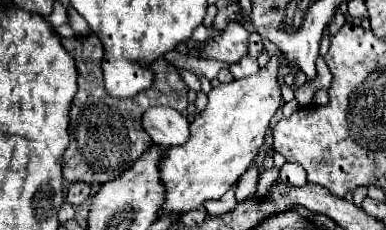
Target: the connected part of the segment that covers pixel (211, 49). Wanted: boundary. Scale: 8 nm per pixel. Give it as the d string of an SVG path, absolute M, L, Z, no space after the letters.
M231 23L221 35L209 37L205 43L201 43L197 47L197 55L201 59L217 59L231 65L247 55L247 39L249 31L239 23Z

